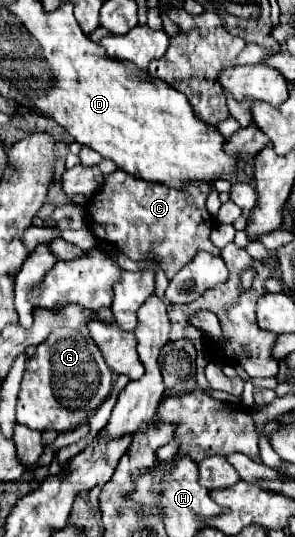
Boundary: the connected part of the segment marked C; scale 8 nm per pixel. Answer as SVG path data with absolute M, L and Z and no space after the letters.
M117 170L107 176L105 186L101 192L97 192L89 204L87 204L87 224L95 238L105 240L113 244L119 252L123 252L131 260L141 260L147 252L155 252L161 258L161 268L171 280L185 264L193 260L193 256L199 250L219 254L219 250L211 244L209 234L213 230L213 218L205 208L205 200L209 194L209 186L201 182L187 182L181 188L171 188L161 182L147 182L143 178L137 178L133 174L127 174L125 170Z

